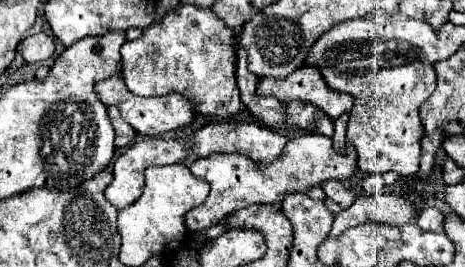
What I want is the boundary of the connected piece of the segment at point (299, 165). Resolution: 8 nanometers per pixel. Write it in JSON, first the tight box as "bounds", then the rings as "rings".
{"bounds":[185,134,357,232],"rings":[[[299,134],[287,140],[285,150],[271,164],[257,164],[245,154],[211,154],[207,158],[197,158],[189,170],[193,176],[205,178],[211,186],[207,200],[201,206],[189,210],[185,216],[189,232],[201,232],[215,226],[233,210],[241,210],[251,204],[281,204],[287,194],[307,192],[309,188],[331,178],[351,178],[357,170],[357,160],[353,144],[347,144],[345,154],[337,154],[331,148],[331,138],[323,134]]]}

